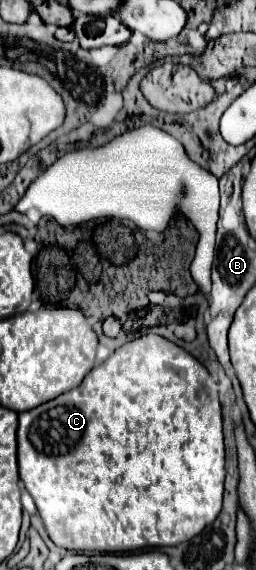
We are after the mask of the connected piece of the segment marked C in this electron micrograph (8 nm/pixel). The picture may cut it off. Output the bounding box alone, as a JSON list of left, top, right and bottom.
[18,335,224,553]

